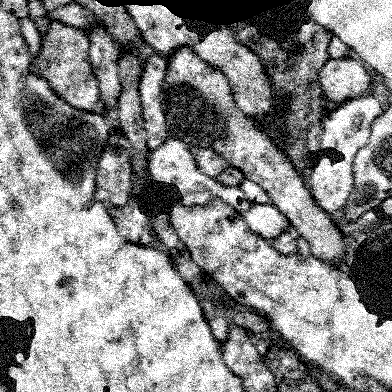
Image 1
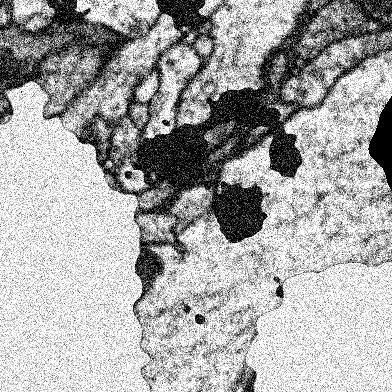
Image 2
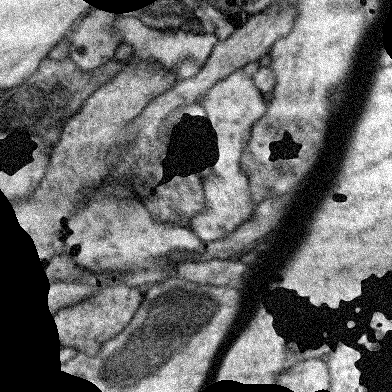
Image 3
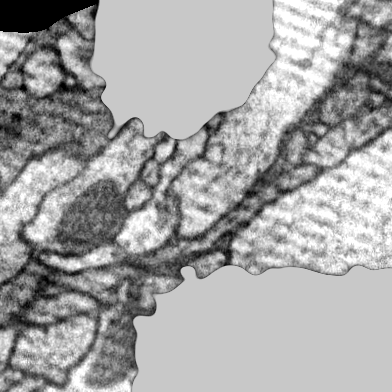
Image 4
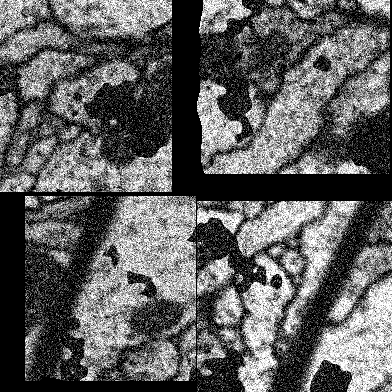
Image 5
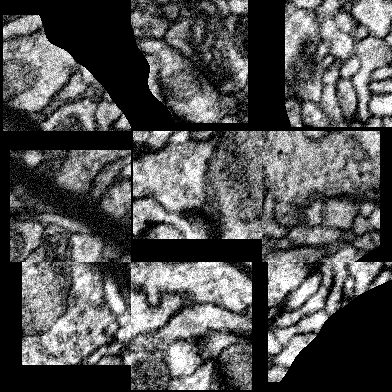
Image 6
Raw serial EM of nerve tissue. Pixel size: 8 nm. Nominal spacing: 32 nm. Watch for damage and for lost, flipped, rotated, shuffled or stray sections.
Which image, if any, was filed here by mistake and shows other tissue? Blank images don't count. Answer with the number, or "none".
6

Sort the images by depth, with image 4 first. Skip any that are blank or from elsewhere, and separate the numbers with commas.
4, 1, 2, 5, 3

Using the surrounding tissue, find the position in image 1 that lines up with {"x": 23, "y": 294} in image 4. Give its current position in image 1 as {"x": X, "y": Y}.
{"x": 122, "y": 40}

